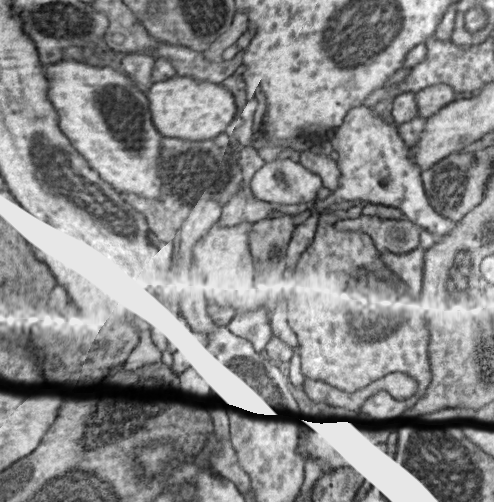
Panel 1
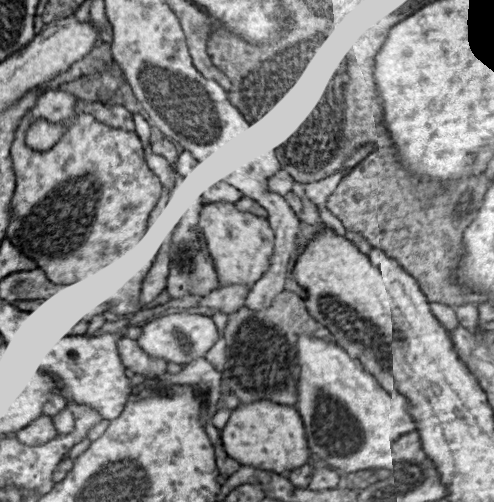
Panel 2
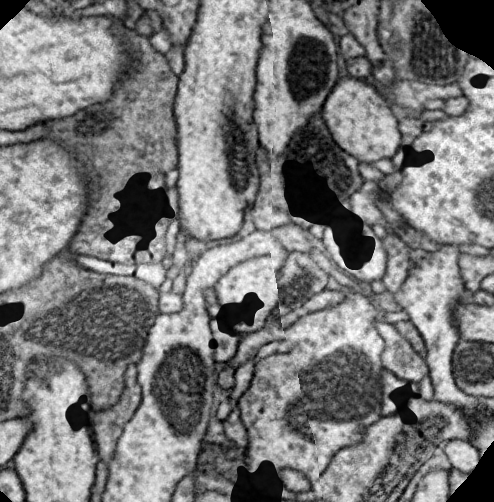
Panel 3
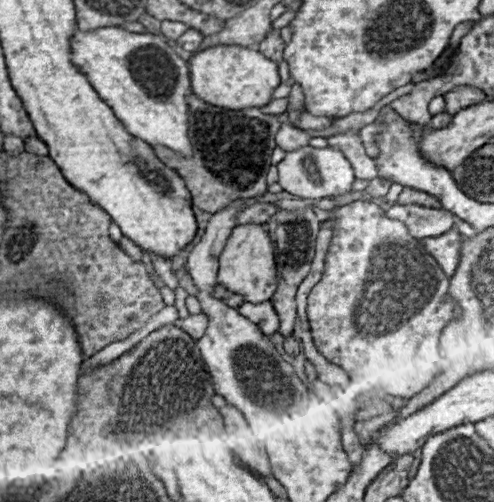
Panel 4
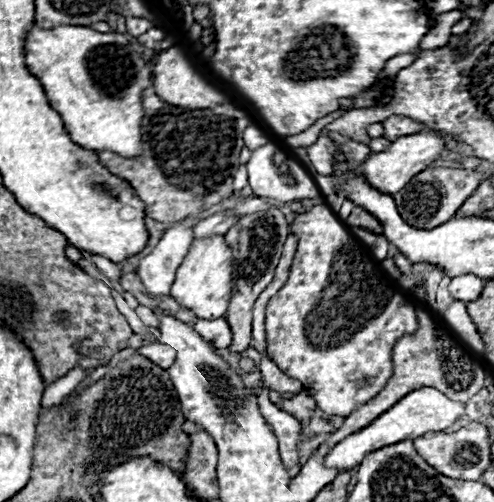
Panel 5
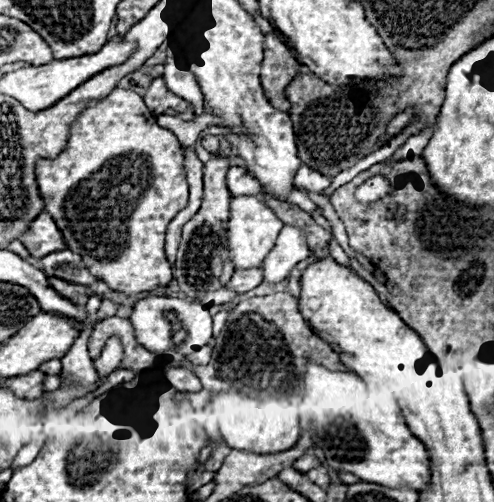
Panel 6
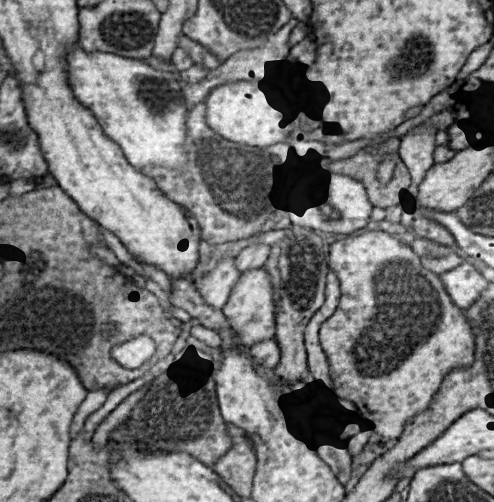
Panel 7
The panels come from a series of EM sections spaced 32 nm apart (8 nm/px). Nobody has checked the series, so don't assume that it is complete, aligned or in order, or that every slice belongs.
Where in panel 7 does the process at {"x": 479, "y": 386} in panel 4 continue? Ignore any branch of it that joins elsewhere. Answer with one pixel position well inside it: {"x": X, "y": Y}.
{"x": 477, "y": 431}

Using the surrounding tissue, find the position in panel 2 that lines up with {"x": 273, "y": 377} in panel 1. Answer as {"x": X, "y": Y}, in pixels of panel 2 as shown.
{"x": 166, "y": 125}

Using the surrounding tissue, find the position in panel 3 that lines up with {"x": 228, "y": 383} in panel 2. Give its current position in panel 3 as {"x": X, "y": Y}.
{"x": 353, "y": 182}

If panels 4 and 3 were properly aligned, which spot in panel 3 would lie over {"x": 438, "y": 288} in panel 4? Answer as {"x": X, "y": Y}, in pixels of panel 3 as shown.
{"x": 366, "y": 418}

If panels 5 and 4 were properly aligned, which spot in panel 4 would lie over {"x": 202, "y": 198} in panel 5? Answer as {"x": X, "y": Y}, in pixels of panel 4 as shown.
{"x": 239, "y": 192}

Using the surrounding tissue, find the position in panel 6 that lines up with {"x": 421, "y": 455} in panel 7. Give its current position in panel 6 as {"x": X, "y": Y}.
{"x": 93, "y": 67}

